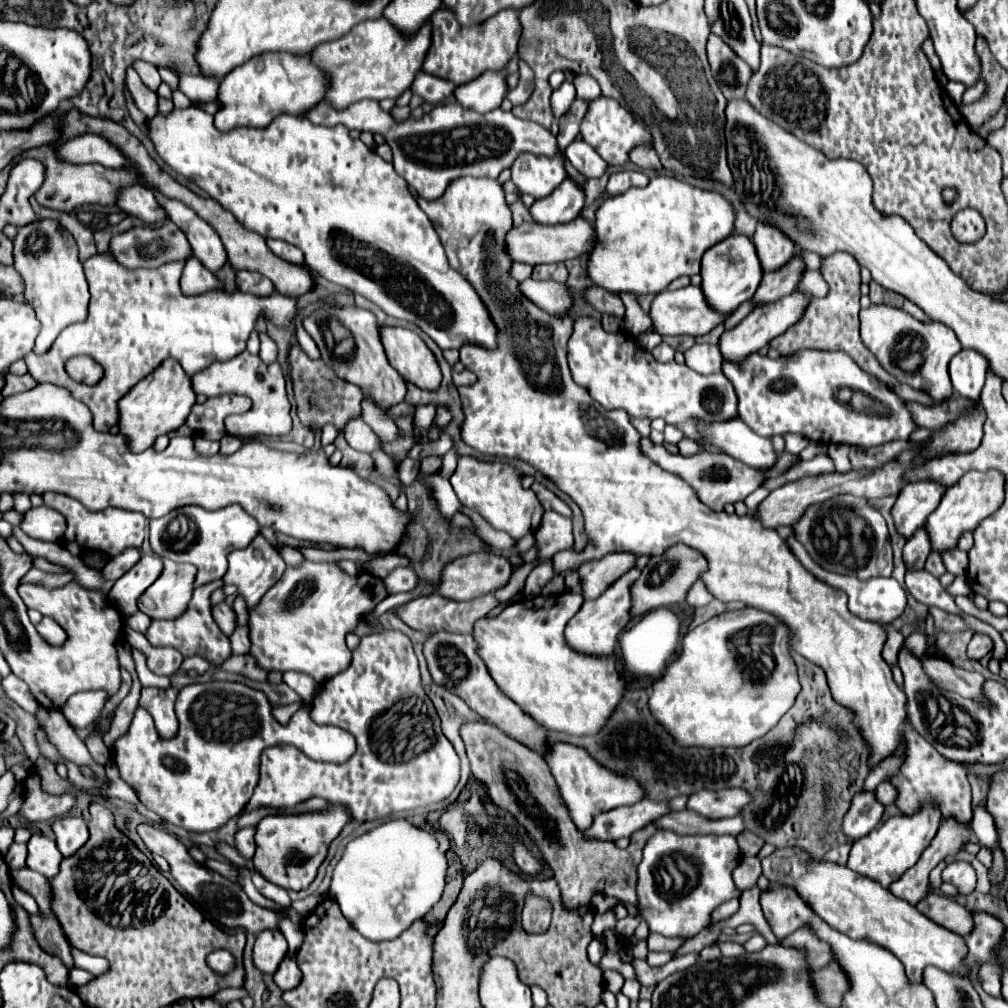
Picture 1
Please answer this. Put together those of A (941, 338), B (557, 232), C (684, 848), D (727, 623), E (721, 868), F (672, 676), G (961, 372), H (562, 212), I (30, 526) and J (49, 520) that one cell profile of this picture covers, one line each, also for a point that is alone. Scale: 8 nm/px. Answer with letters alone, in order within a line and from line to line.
A
B
C E
D F
G
H
I J

